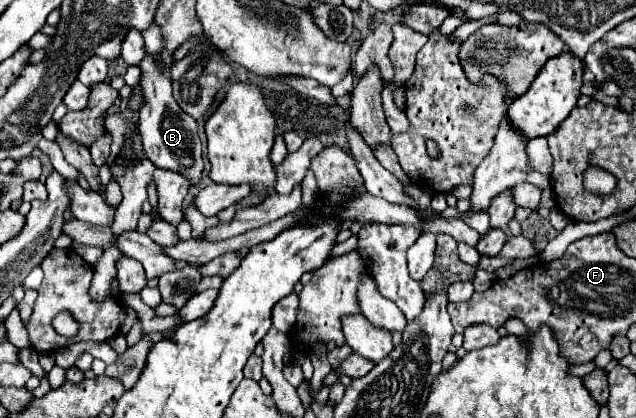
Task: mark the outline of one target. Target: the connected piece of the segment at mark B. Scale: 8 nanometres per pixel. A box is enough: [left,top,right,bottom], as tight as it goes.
[137,23,203,187]

